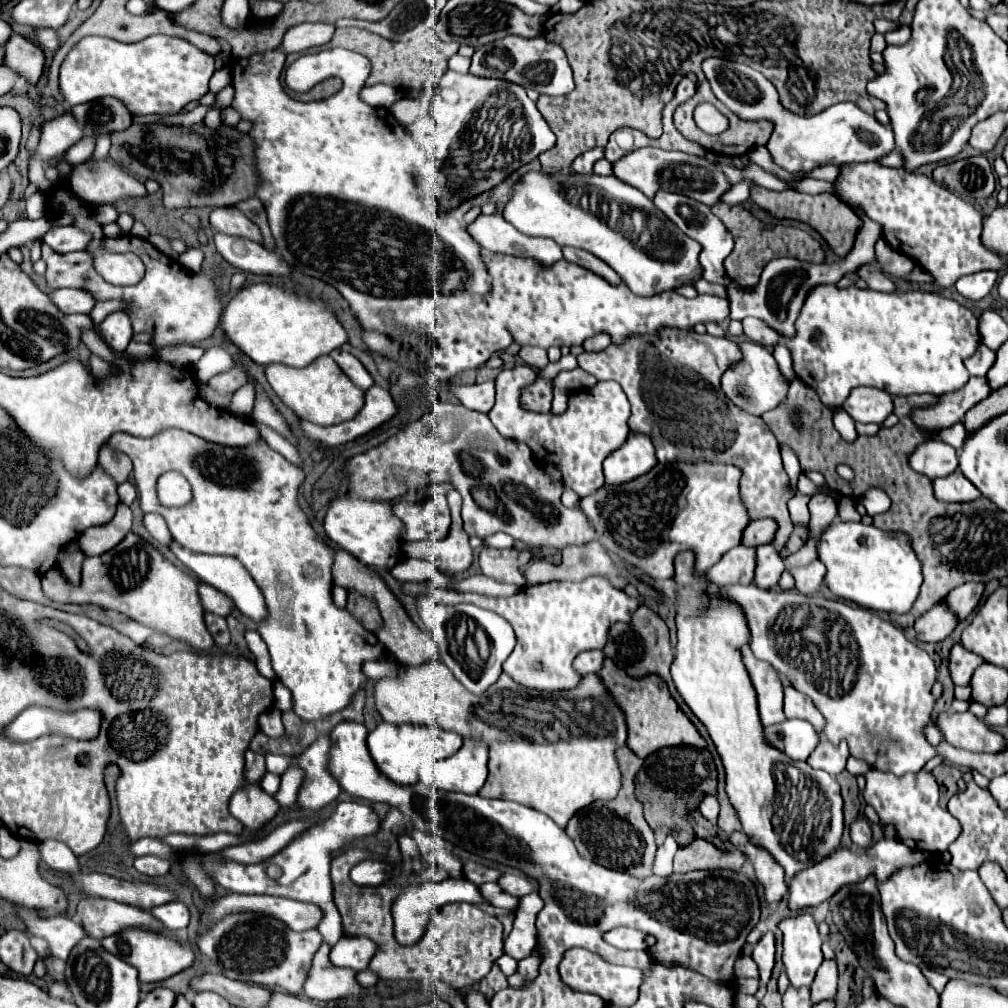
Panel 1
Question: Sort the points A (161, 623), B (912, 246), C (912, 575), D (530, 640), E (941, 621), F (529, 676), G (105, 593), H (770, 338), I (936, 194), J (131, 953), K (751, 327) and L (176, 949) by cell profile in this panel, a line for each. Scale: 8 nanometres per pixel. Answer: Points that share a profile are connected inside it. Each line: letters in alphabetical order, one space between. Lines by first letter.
A G
B I
C
D F
E
H K
J L

